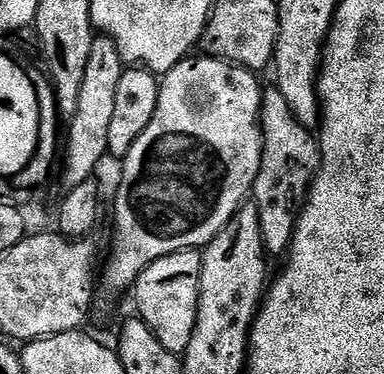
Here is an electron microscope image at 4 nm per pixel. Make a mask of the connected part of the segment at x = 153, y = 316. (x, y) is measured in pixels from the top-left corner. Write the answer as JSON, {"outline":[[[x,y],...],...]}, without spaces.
{"outline":[[[178,250],[149,264],[133,287],[138,317],[151,329],[153,336],[169,348],[169,352],[180,356],[186,354],[189,336],[193,336],[202,263],[203,256],[199,250]]]}

